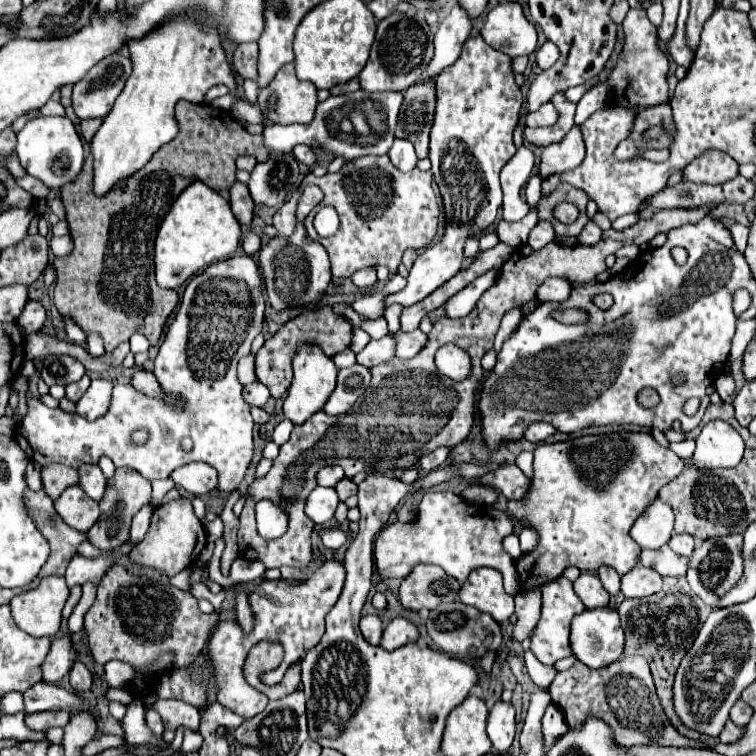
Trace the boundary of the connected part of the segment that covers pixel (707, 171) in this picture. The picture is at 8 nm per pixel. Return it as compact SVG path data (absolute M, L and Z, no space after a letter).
M703 152L703 156L695 158L685 170L683 180L687 182L705 182L705 184L721 184L731 180L739 170L739 164L723 154L723 152Z

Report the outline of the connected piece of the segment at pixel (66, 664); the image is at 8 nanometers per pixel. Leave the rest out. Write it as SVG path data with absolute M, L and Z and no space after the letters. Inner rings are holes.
M55 638L51 642L51 650L43 662L43 682L55 684L59 682L73 666L75 654L71 650L71 640L69 638Z

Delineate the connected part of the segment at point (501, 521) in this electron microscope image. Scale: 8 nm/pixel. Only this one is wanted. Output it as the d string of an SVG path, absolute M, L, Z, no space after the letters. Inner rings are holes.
M429 492L419 504L419 516L415 524L395 522L379 532L375 540L375 564L381 578L405 578L417 564L437 564L461 584L467 580L471 570L489 566L503 574L505 592L515 596L519 594L515 564L501 546L501 540L511 532L511 516L505 510L467 504L453 492Z

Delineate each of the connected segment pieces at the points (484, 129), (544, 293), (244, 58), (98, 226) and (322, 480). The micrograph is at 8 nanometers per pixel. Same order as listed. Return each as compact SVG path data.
M480 35L468 38L461 56L451 68L445 68L437 76L437 108L431 128L429 158L445 204L445 234L441 242L417 256L405 290L387 296L385 308L394 303L411 306L453 278L461 270L467 236L487 230L495 222L503 200L499 172L515 154L513 130L519 120L521 104L523 94L513 80L511 56L489 48Z
M549 278L545 280L539 290L537 290L537 298L541 302L563 302L567 300L571 294L571 284L563 278Z
M249 42L249 44L239 44L233 56L233 68L243 76L243 78L253 78L257 80L259 72L257 72L257 44Z
M179 100L175 106L175 118L181 124L181 134L171 144L159 148L155 156L145 164L145 168L141 168L133 176L119 180L105 196L95 196L93 192L93 156L85 158L83 170L77 180L61 188L61 198L67 210L67 222L75 248L69 256L55 258L53 262L57 270L55 308L61 316L71 316L83 328L85 334L99 334L105 342L107 352L117 348L121 342L127 342L135 332L147 336L151 346L155 346L159 342L167 316L179 302L175 290L165 290L155 280L153 244L165 214L171 210L171 204L177 200L183 188L187 188L187 184L195 180L201 180L217 192L227 192L237 180L235 160L239 156L249 154L255 156L259 162L269 156L267 148L263 148L261 136L249 134L227 110Z
M327 466L327 468L319 470L317 484L319 486L335 486L343 476L345 474L343 474L343 468L341 466Z

